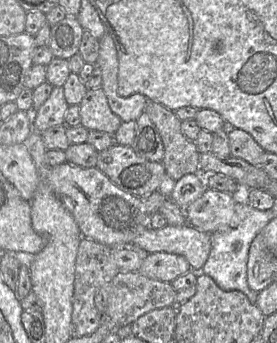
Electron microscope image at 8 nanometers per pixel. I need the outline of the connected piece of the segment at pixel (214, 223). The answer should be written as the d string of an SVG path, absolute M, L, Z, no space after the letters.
M207 188L206 191L184 210L188 224L207 232L234 228L242 221L235 206L239 195Z

